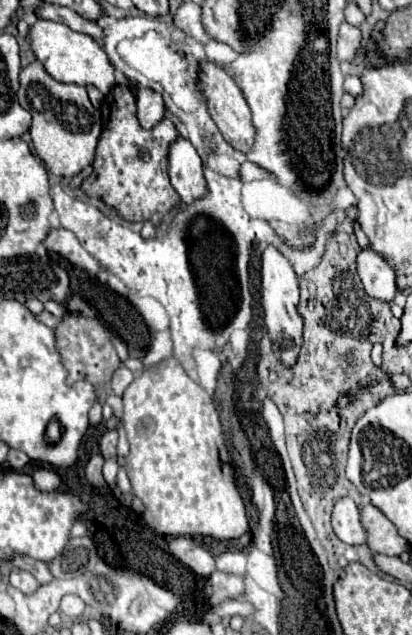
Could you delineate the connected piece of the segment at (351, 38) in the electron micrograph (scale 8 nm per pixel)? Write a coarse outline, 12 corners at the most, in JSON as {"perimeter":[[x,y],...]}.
{"perimeter":[[340,25],[338,59],[352,63],[362,47],[358,27]]}

